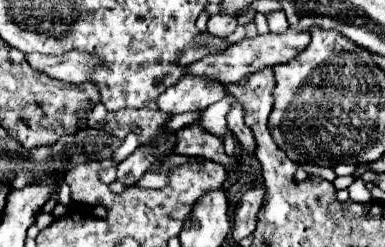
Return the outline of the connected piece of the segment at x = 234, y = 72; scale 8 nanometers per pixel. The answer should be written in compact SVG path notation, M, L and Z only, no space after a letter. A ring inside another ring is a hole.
M287 28L281 34L275 32L267 32L255 38L245 38L237 44L231 44L223 54L213 54L213 56L205 56L203 60L195 62L189 66L189 74L197 74L197 76L209 76L211 80L219 80L225 86L231 82L237 82L261 68L267 66L275 66L275 64L285 64L291 58L295 58L301 50L305 50L311 42L311 34L307 30L295 30L295 28Z

